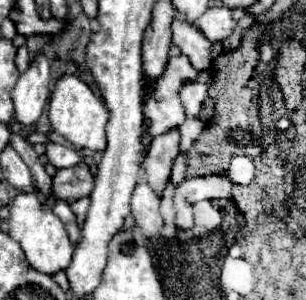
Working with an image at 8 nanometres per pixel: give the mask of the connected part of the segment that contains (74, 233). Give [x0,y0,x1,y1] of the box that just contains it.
[53,201,81,243]

